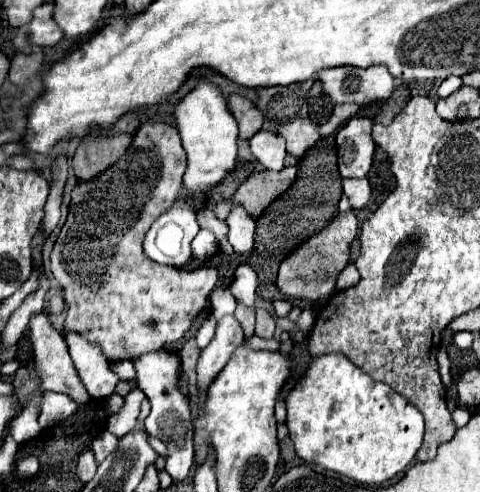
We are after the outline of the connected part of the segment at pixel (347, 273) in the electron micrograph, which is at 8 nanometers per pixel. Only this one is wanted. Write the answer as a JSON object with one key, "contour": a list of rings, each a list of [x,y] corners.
{"contour":[[[348,264],[348,266],[340,272],[340,276],[338,276],[338,288],[344,290],[344,288],[348,288],[348,286],[354,286],[358,280],[360,280],[360,276],[358,276],[356,266],[354,266],[354,264]]]}

